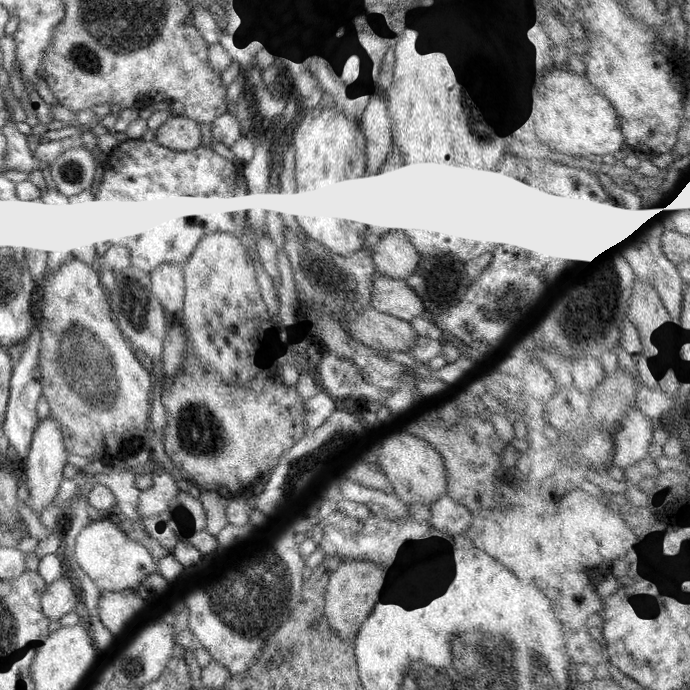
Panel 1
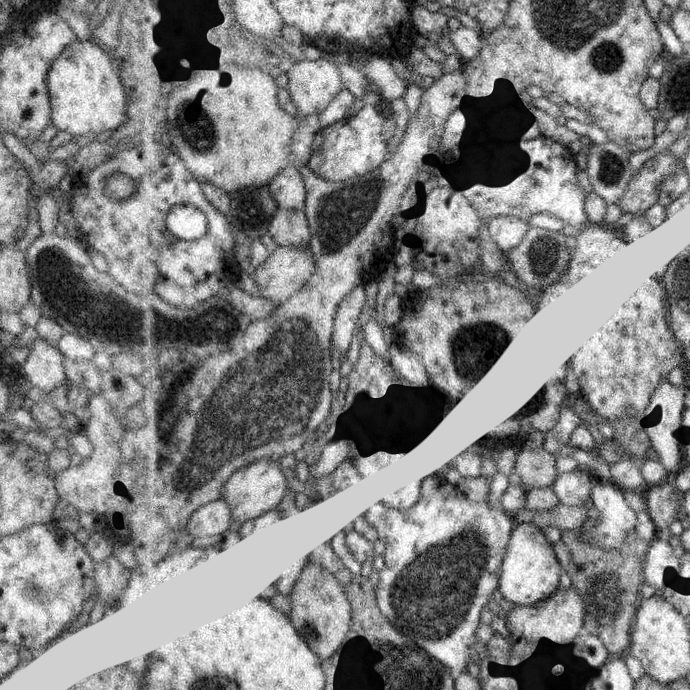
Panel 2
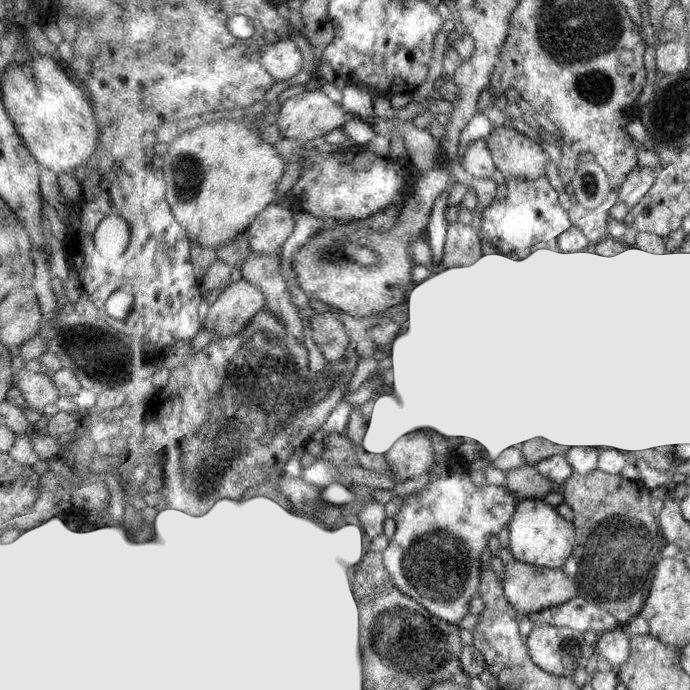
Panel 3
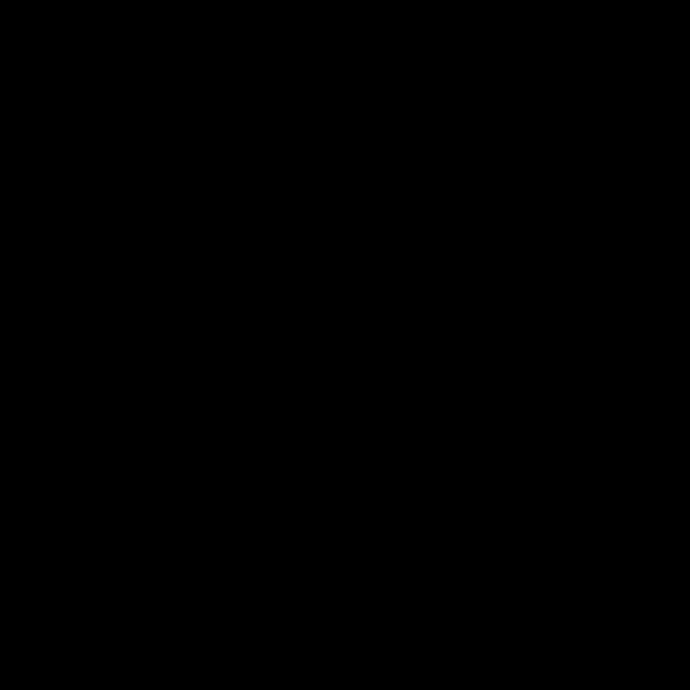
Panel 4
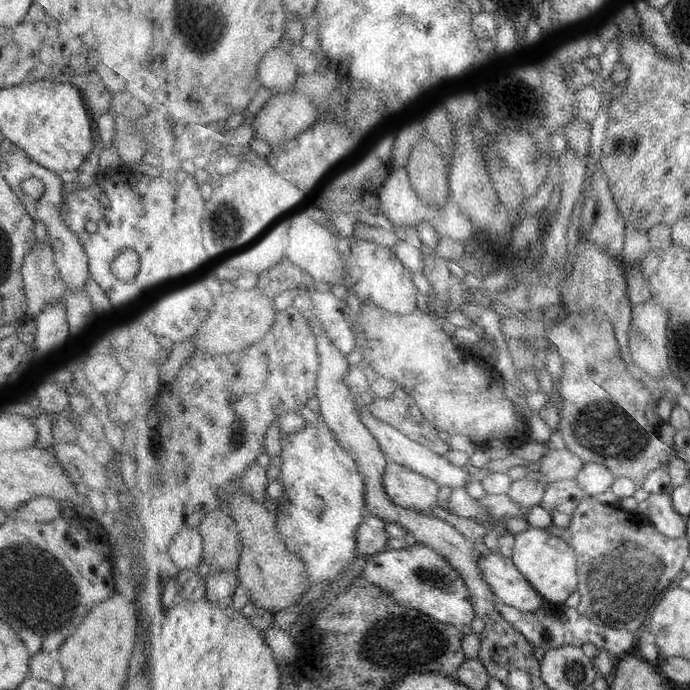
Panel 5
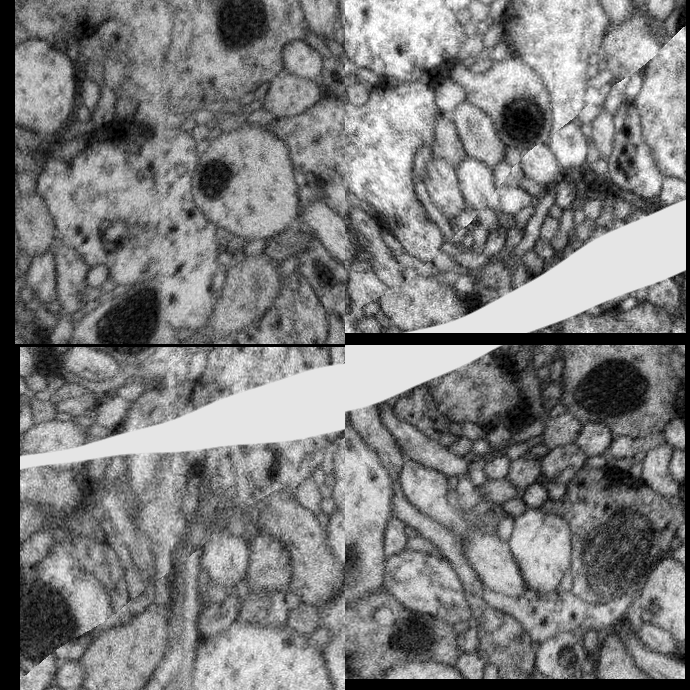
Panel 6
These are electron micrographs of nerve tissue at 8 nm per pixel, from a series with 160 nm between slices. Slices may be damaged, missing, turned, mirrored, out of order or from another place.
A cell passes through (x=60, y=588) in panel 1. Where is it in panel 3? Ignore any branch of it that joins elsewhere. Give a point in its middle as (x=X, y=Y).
(x=678, y=531)

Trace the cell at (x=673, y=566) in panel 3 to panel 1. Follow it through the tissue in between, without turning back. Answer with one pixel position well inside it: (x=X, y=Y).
(x=64, y=668)

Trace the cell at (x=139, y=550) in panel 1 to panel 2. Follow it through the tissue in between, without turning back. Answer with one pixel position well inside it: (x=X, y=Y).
(x=617, y=521)

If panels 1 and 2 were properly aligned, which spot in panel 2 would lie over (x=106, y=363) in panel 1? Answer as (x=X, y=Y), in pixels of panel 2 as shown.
(x=608, y=352)

